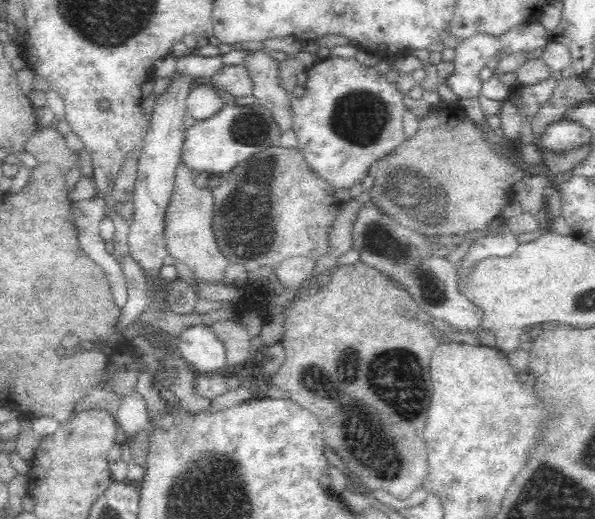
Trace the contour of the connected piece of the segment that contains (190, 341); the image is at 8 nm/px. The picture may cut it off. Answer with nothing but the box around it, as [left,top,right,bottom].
[175,325,225,374]

